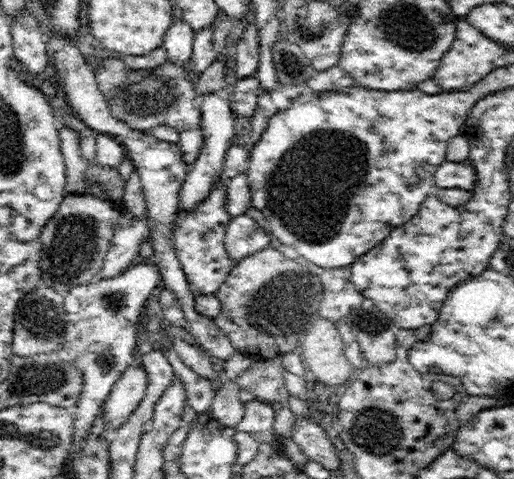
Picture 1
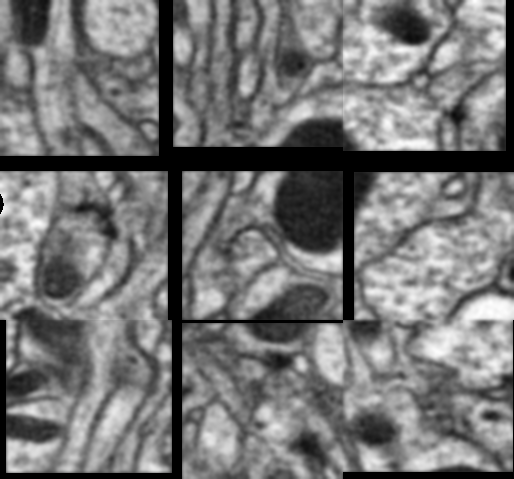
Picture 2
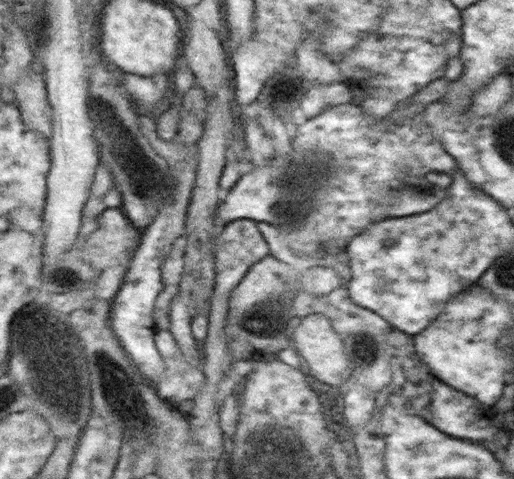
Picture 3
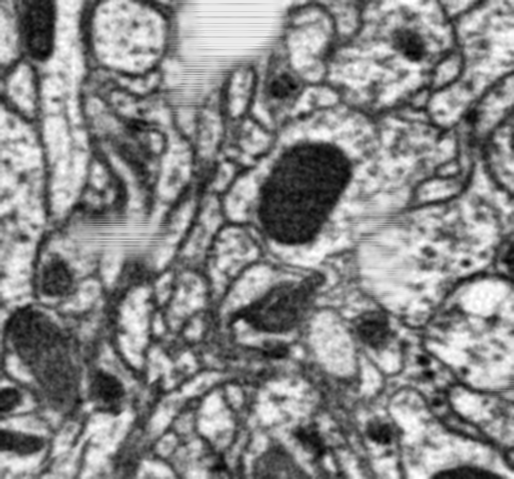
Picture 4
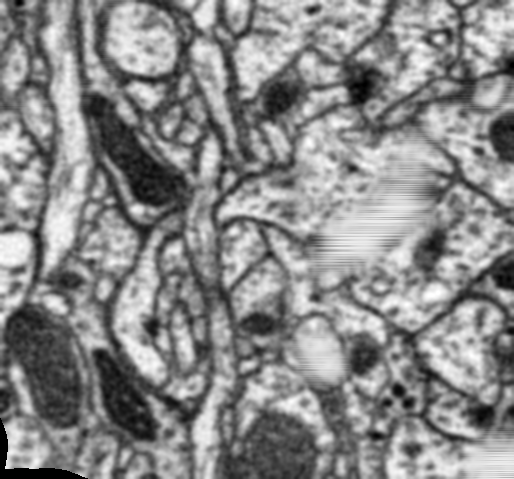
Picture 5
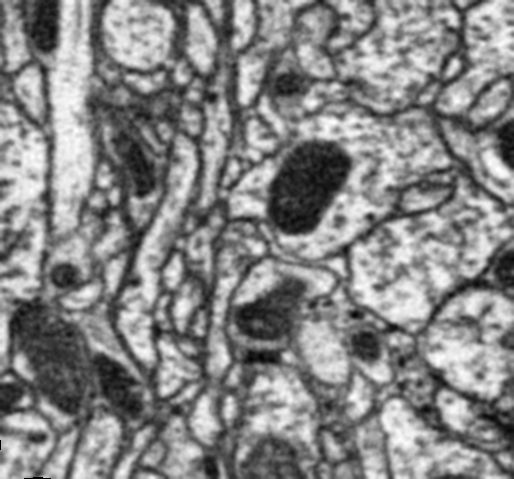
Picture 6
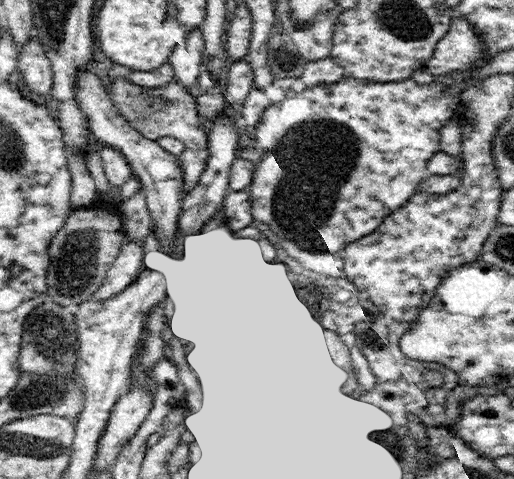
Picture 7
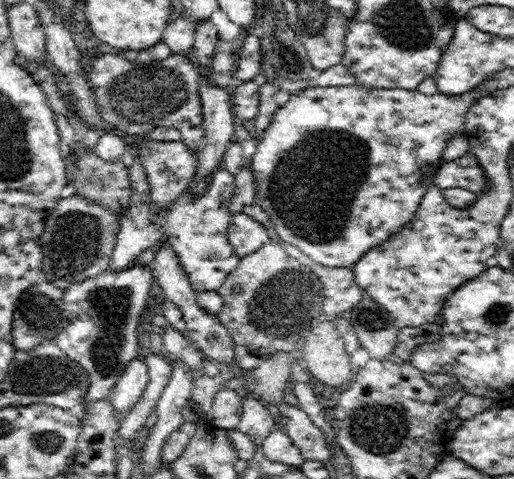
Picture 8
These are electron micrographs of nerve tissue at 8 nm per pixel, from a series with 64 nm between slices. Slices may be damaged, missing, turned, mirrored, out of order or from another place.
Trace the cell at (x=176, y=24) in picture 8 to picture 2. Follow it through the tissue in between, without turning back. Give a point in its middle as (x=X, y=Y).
(x=182, y=44)

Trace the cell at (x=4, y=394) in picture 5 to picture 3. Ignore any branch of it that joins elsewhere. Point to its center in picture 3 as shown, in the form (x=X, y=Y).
(x=2, y=398)

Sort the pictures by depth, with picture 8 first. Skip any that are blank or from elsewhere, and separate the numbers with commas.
8, 1, 7, 2, 4, 6, 3, 5

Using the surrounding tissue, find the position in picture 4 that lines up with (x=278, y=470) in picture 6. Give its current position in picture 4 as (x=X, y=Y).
(x=286, y=463)

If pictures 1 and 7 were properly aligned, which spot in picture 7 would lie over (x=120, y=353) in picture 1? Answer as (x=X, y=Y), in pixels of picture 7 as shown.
(x=127, y=364)

